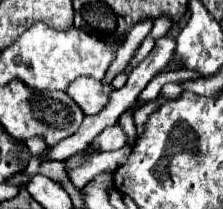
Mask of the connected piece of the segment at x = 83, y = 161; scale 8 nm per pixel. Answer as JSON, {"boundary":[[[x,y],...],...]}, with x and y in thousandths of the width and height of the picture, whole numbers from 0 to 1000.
{"boundary":[[[574,694],[493,732],[359,722],[350,742],[323,742],[314,761],[296,761],[300,823],[314,856],[350,876],[350,895],[368,895],[457,818],[520,818],[547,780],[565,780],[574,742],[583,742]]]}

